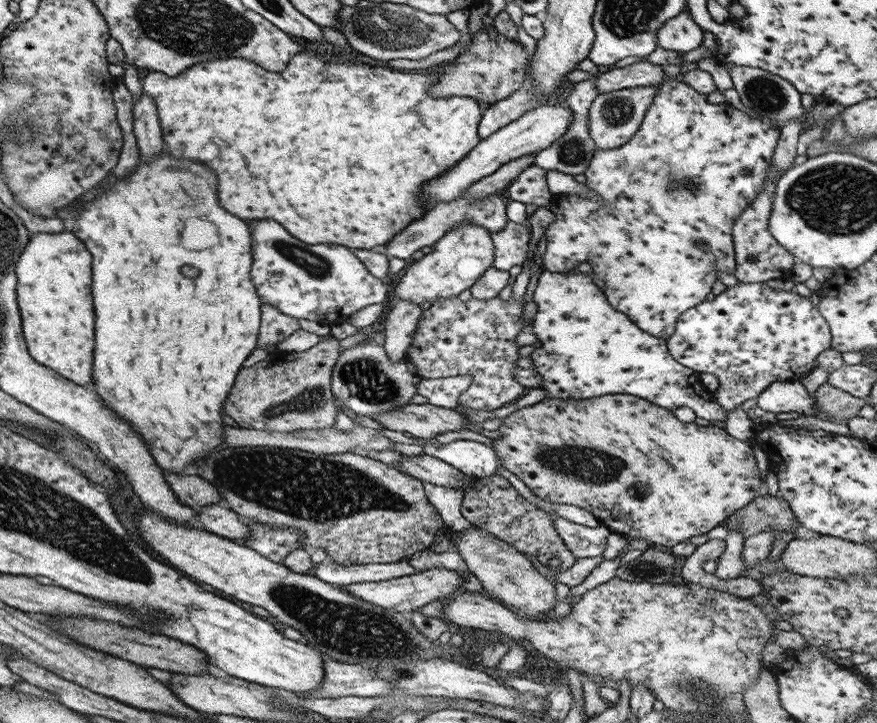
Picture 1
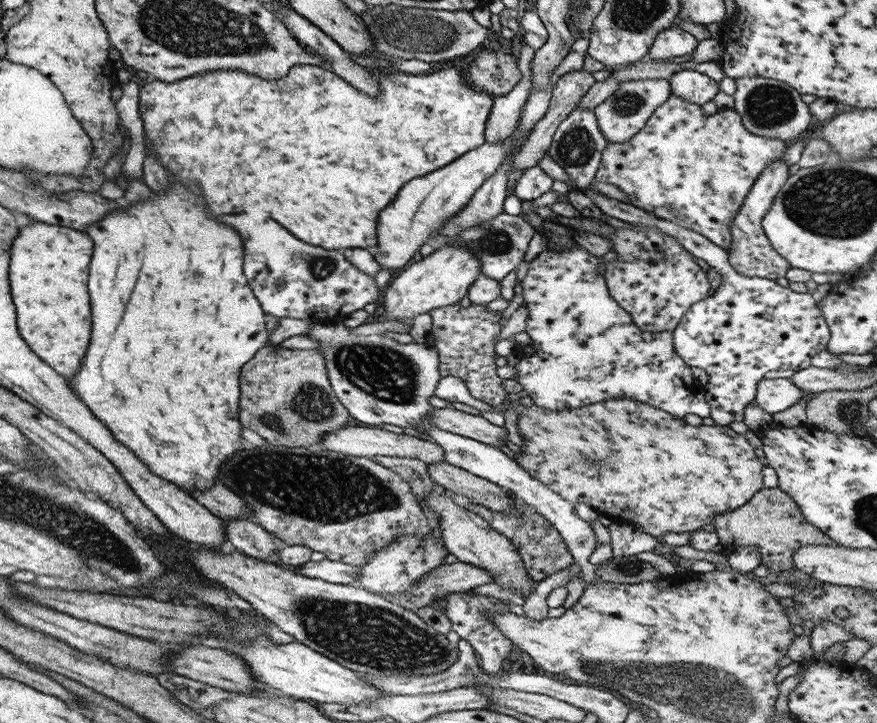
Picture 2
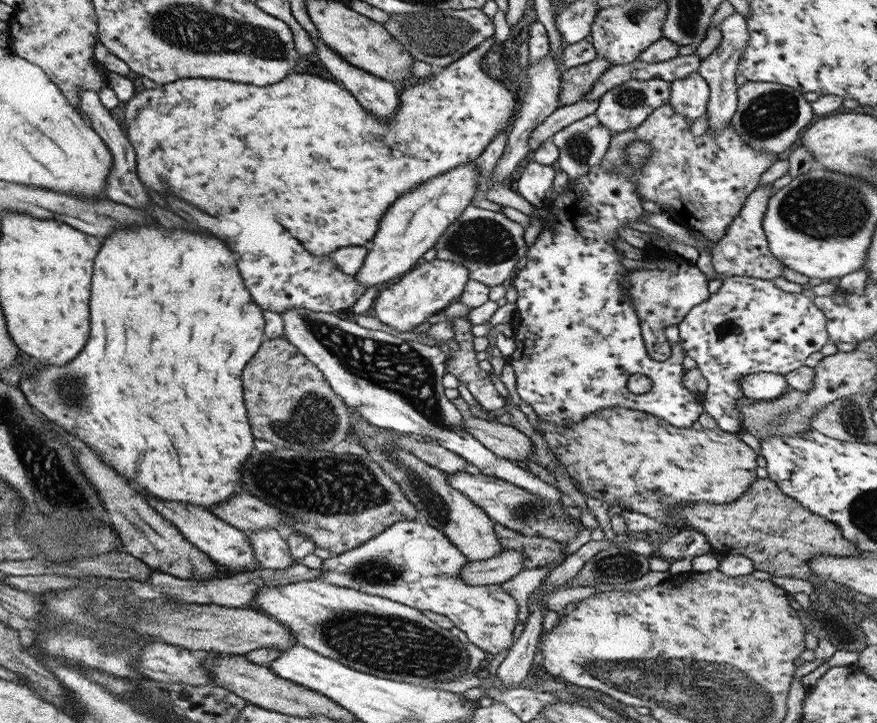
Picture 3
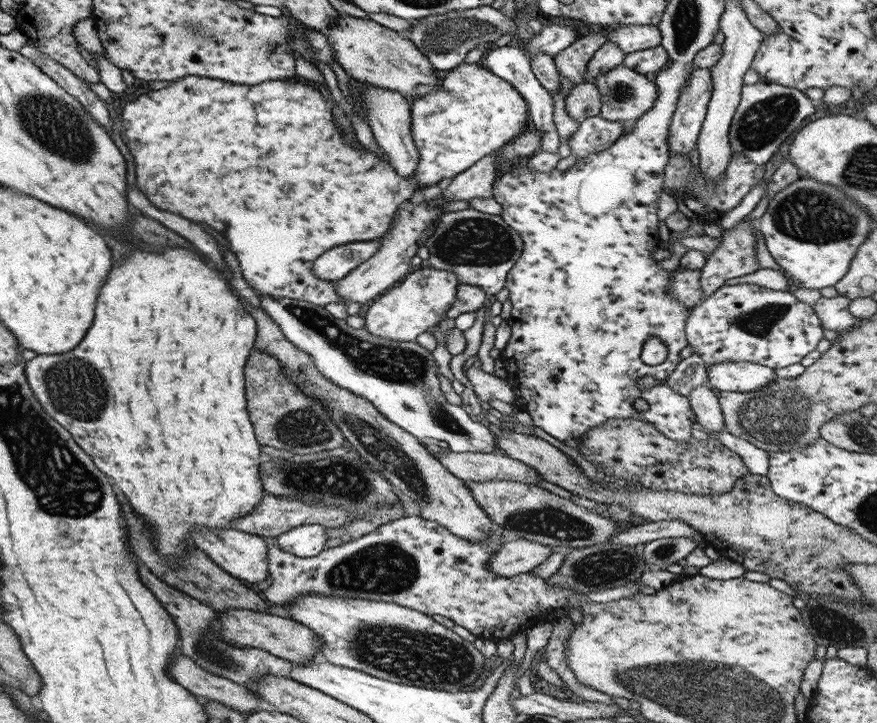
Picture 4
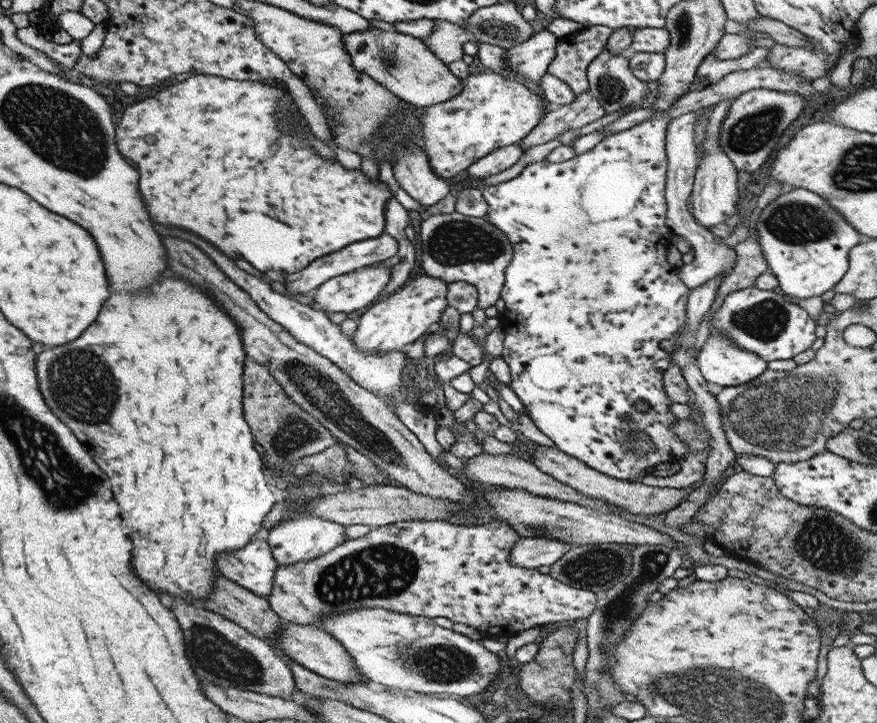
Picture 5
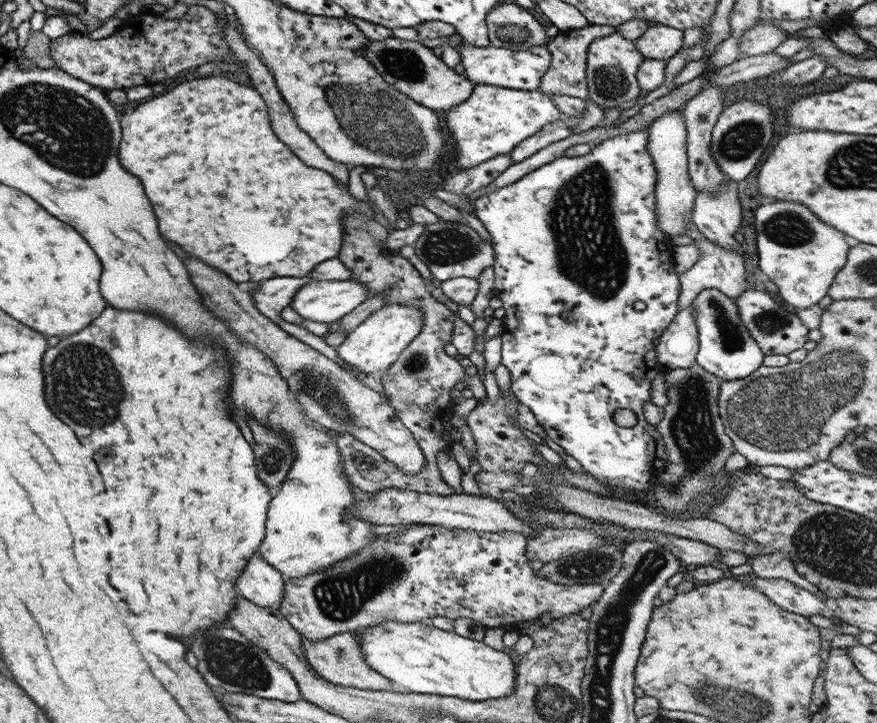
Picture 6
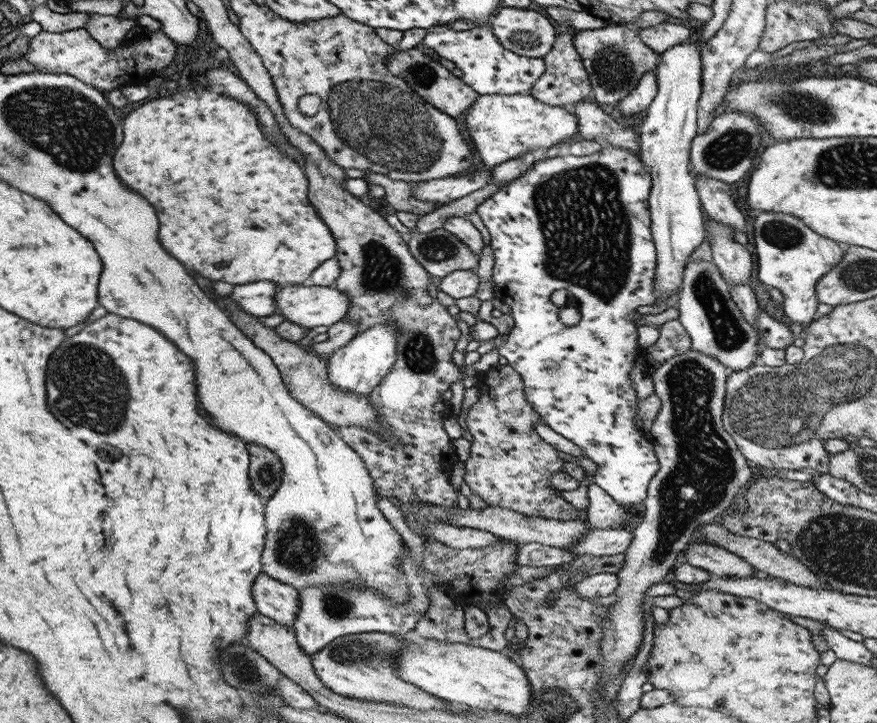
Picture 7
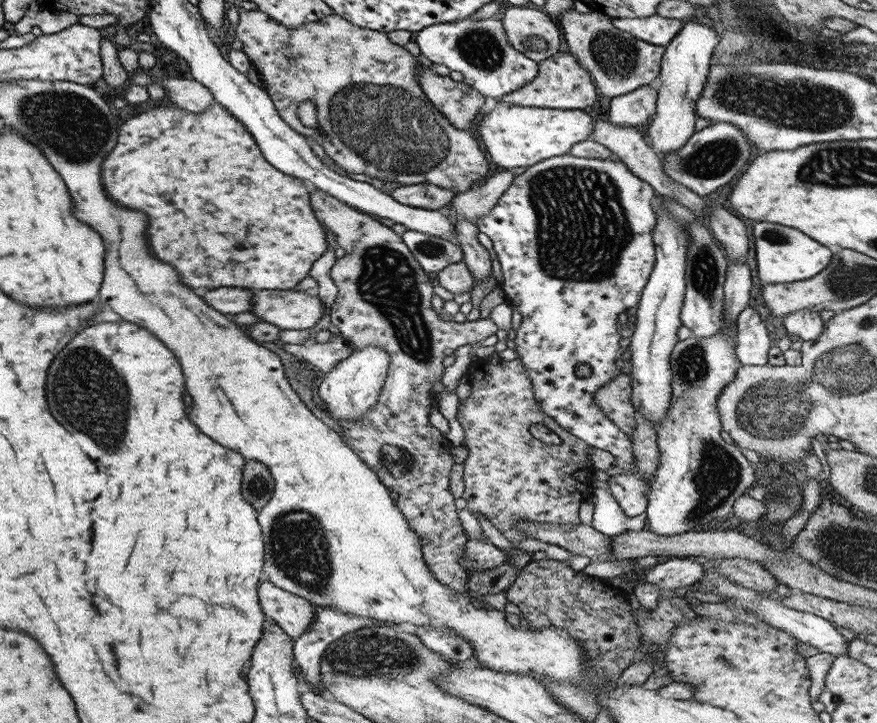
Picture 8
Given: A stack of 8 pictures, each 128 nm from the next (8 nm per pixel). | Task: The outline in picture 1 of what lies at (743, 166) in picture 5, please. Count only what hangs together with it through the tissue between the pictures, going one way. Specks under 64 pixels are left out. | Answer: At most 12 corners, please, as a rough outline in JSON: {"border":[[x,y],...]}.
{"border":[[759,68],[728,71],[741,104],[777,128],[803,117],[800,93]]}

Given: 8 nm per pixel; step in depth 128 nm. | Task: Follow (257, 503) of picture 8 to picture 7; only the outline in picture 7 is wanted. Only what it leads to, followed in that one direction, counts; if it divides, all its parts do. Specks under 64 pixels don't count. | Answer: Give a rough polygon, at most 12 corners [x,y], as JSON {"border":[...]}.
{"border":[[247,442],[250,489],[268,499],[282,466],[264,446]]}

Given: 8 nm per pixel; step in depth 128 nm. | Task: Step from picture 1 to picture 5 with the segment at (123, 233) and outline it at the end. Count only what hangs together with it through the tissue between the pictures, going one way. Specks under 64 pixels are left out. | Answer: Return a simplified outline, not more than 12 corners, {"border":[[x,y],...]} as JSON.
{"border":[[175,274],[36,355],[135,576],[193,607],[274,505],[237,325]]}

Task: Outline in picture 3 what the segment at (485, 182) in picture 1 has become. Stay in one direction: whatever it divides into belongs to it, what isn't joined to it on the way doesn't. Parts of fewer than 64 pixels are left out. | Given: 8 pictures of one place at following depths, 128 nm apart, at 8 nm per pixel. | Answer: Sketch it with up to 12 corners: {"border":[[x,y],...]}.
{"border":[[601,56],[560,74],[561,107],[576,103],[609,69]]}

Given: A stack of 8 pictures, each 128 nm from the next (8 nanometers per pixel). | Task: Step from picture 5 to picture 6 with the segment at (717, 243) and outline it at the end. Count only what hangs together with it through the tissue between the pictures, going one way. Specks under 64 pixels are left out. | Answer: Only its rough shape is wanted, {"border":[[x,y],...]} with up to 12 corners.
{"border":[[691,220],[684,235],[699,259],[678,275],[678,310],[704,288],[729,298],[746,291],[741,253],[701,236]]}

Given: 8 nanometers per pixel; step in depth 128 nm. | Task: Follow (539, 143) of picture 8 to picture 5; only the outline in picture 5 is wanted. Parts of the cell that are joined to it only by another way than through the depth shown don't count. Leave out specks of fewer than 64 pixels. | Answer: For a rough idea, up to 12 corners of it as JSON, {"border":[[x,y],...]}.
{"border":[[491,71],[421,108],[423,151],[456,179],[541,121],[542,100]]}

